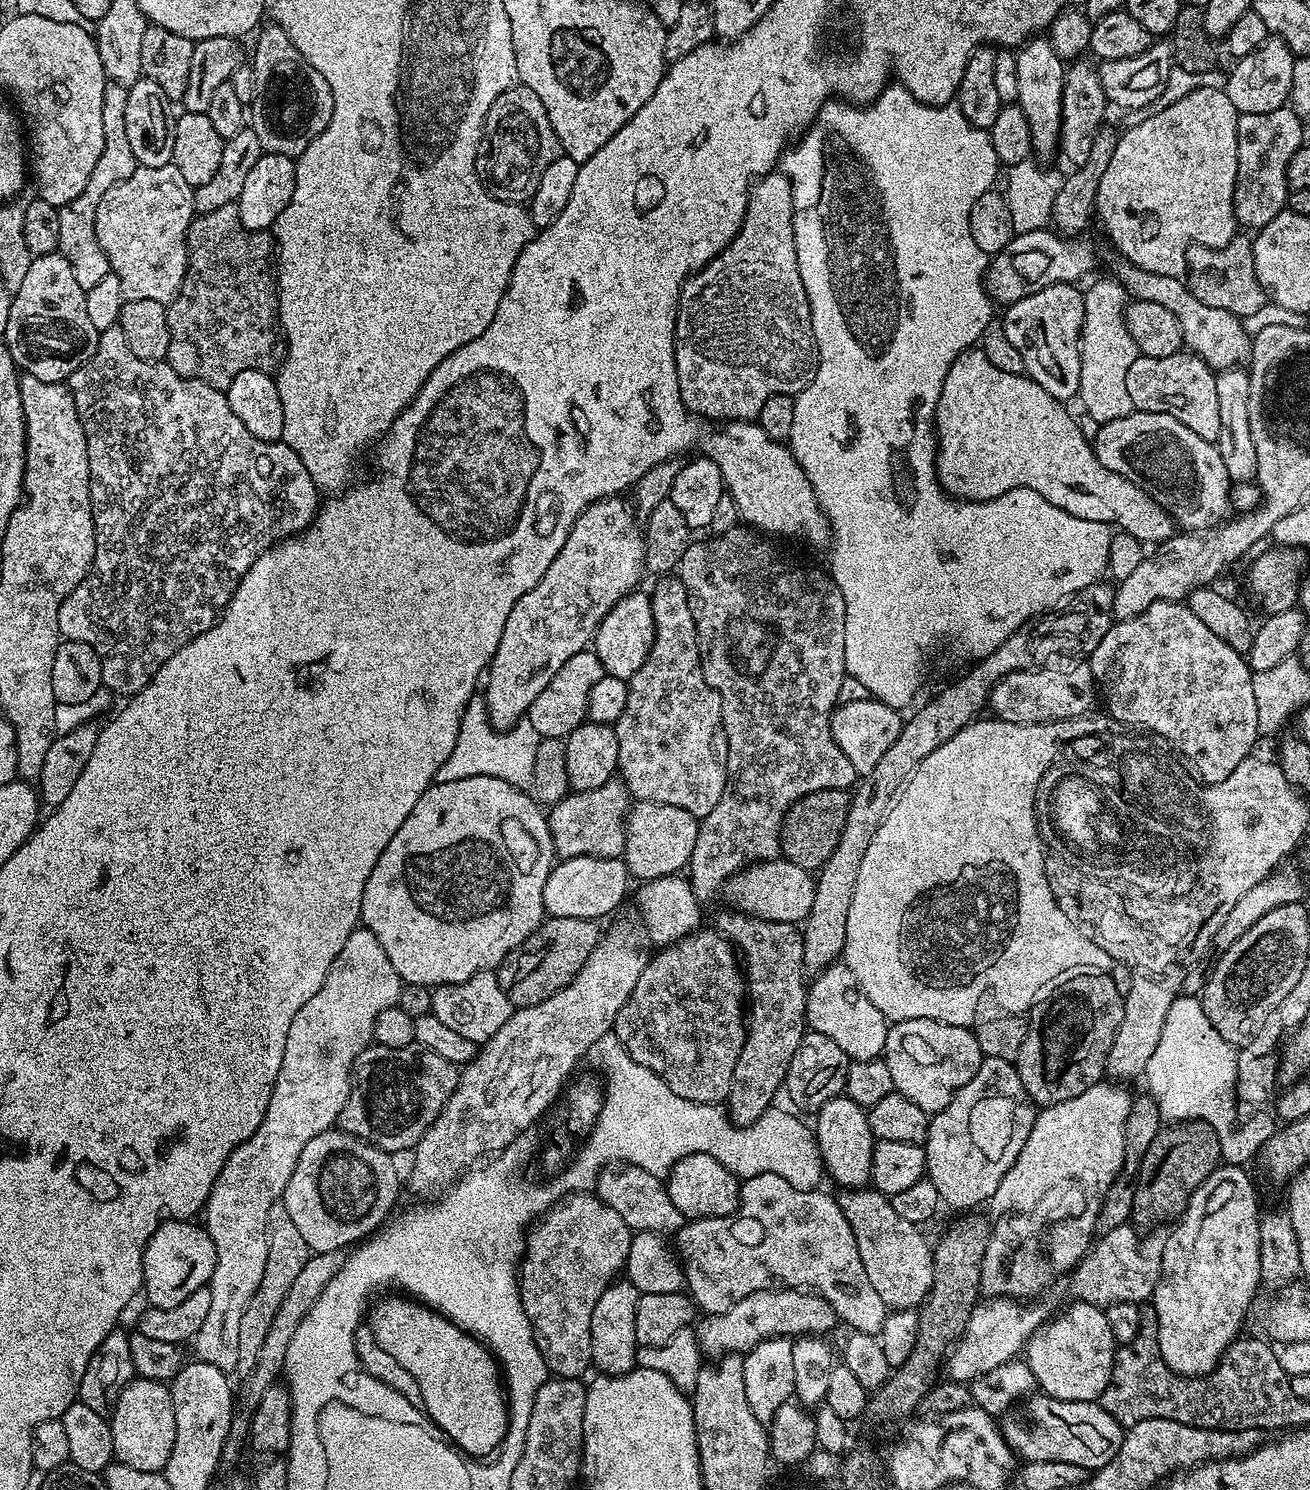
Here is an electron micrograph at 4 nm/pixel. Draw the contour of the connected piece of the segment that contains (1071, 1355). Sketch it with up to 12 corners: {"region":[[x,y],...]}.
{"region":[[1077,1300],[1028,1339],[1041,1393],[1096,1402],[1118,1343]]}

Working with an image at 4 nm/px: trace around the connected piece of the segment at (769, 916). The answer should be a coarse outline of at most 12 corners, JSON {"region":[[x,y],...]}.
{"region":[[761,860],[726,885],[737,909],[799,925],[814,906],[807,868]]}

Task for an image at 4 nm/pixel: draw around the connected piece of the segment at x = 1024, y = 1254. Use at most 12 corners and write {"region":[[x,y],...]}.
{"region":[[1133,1093],[1041,1107],[998,1182],[988,1298],[1031,1298],[1088,1253]]}

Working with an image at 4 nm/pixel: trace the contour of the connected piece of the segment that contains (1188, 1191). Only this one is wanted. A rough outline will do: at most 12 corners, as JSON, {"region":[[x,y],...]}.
{"region":[[1204,1120],[1161,1127],[1140,1163],[1131,1223],[1179,1220],[1221,1160]]}

